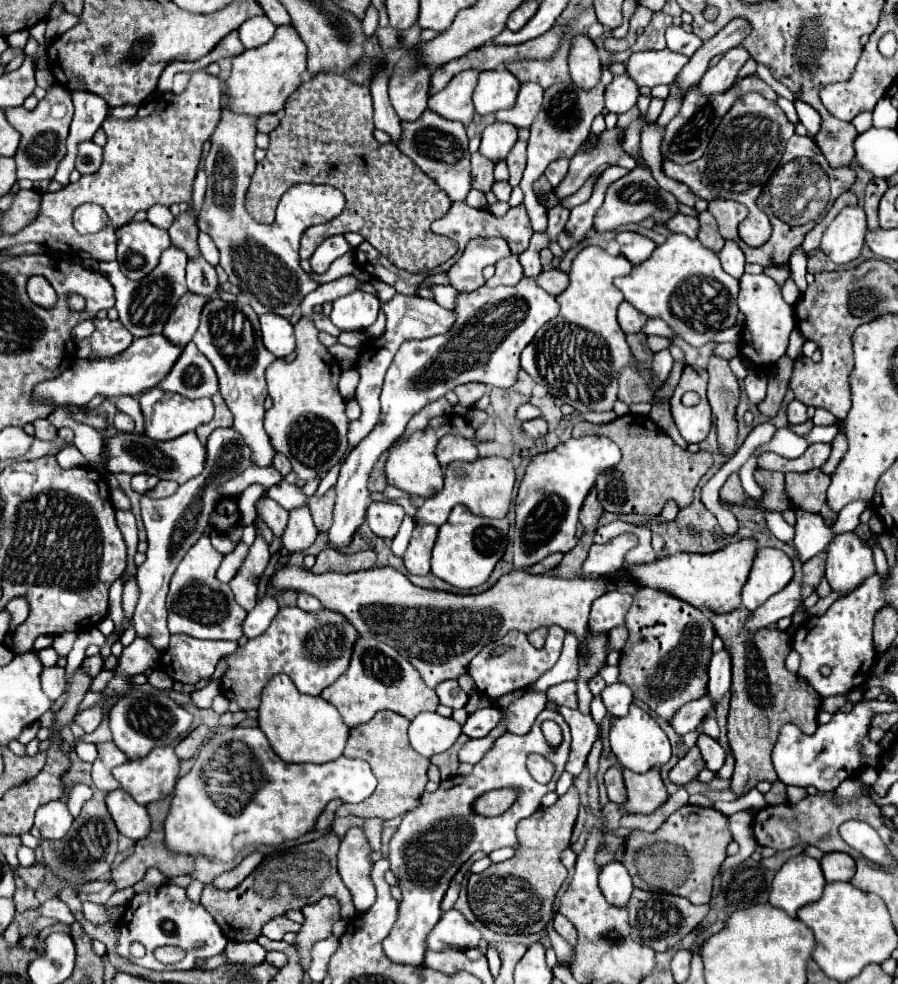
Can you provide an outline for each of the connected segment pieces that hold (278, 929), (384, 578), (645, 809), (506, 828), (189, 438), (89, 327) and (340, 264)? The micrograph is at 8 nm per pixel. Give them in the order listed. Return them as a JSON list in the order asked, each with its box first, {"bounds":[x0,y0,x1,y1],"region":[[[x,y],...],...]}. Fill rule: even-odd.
[{"bounds":[263,916,299,940],"region":[[[277,916],[273,920],[269,920],[265,926],[263,926],[263,936],[267,936],[269,940],[281,940],[287,932],[299,932],[299,924],[285,918],[285,916]]]},{"bounds":[271,566,613,712],"region":[[[287,566],[277,568],[271,584],[277,590],[297,590],[309,592],[321,600],[329,610],[341,612],[361,636],[381,640],[405,656],[419,672],[429,688],[445,680],[457,680],[465,674],[467,664],[481,652],[487,642],[503,638],[507,632],[517,630],[529,634],[539,626],[561,626],[565,632],[577,636],[579,642],[579,678],[577,696],[579,710],[589,712],[593,694],[589,690],[589,680],[599,674],[607,664],[607,634],[589,634],[589,612],[591,604],[613,588],[613,576],[577,576],[571,580],[549,576],[549,574],[529,574],[523,570],[513,570],[503,574],[489,590],[481,594],[451,594],[441,590],[419,588],[407,580],[395,568],[373,568],[349,574],[325,572],[313,574],[303,568]]]},{"bounds":[621,768,667,814],"region":[[[653,768],[645,774],[635,774],[631,770],[623,770],[623,780],[627,786],[627,802],[621,806],[621,812],[633,814],[649,814],[657,810],[667,798],[667,788],[659,776],[659,770]]]},{"bounds":[383,710,571,966],"region":[[[543,710],[537,716],[529,736],[503,734],[501,738],[495,740],[493,748],[483,756],[483,760],[473,766],[473,772],[469,776],[455,776],[451,780],[443,780],[437,792],[423,794],[421,804],[415,812],[407,812],[403,816],[399,828],[395,830],[389,842],[389,854],[387,854],[391,872],[399,880],[399,888],[403,892],[403,898],[399,902],[397,922],[391,928],[389,936],[383,940],[383,950],[389,956],[389,960],[409,966],[423,964],[423,956],[427,950],[425,938],[441,918],[441,908],[439,908],[441,900],[445,896],[445,890],[449,888],[449,882],[459,872],[461,864],[467,862],[479,850],[485,854],[491,854],[493,850],[505,846],[513,846],[517,850],[517,836],[515,836],[517,822],[521,818],[531,816],[541,806],[541,796],[555,790],[555,782],[565,770],[569,746],[571,746],[571,734],[563,716],[555,710]],[[545,720],[555,720],[563,730],[563,744],[557,750],[551,750],[543,738],[541,724]],[[531,752],[545,752],[545,758],[555,766],[553,780],[545,786],[535,782],[525,768],[527,754]],[[507,786],[517,788],[519,798],[507,812],[503,812],[503,816],[487,818],[473,810],[473,802],[481,794]]]},{"bounds":[105,432,207,484],"region":[[[195,432],[183,434],[177,440],[167,440],[167,442],[157,442],[149,440],[149,436],[137,436],[137,434],[119,434],[117,438],[109,438],[105,450],[109,452],[107,460],[107,470],[117,474],[117,472],[127,472],[127,474],[153,474],[159,476],[161,480],[173,480],[177,484],[185,484],[187,480],[199,476],[205,468],[207,460],[207,448],[199,442]]]},{"bounds":[71,320,95,343],"region":[[[91,320],[83,321],[77,324],[71,332],[72,338],[76,343],[79,343],[81,340],[89,337],[93,330],[95,330],[95,325]]]},{"bounds":[309,249,357,285],"region":[[[351,249],[342,257],[335,260],[335,262],[331,264],[330,268],[325,273],[321,275],[311,273],[309,276],[313,278],[315,282],[321,285],[352,274],[356,267],[357,263],[355,259],[355,250]]]}]

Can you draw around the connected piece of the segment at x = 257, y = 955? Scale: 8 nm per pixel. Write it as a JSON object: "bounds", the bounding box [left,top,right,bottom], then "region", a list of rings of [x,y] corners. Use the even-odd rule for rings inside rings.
{"bounds":[225,942,265,966],"region":[[[229,942],[225,948],[227,962],[233,966],[259,966],[265,960],[265,950],[253,942],[253,944],[233,944]]]}

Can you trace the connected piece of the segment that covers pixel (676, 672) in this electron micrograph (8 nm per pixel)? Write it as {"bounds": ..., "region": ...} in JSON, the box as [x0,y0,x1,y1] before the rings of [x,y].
{"bounds":[619,588,715,722],"region":[[[643,588],[633,596],[633,604],[625,616],[625,626],[629,630],[629,638],[621,650],[619,680],[633,690],[635,700],[641,700],[663,720],[671,722],[677,708],[707,694],[707,668],[713,656],[711,642],[715,638],[715,628],[707,614],[689,604],[681,604],[681,600],[673,600],[673,596],[665,596],[665,592],[651,592],[649,588]]]}

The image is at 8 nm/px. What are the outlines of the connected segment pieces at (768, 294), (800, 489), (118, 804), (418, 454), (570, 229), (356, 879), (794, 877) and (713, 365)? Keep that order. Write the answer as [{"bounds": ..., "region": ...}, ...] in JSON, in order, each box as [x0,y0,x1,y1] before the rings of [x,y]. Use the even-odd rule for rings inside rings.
[{"bounds":[739,274,795,368],"region":[[[745,274],[741,278],[739,310],[745,314],[745,328],[739,348],[741,358],[749,360],[757,368],[773,368],[775,362],[787,352],[789,334],[795,326],[793,306],[785,304],[785,300],[781,298],[781,288],[767,274],[759,274],[759,276]]]},{"bounds":[785,470,831,514],"region":[[[809,470],[803,474],[785,474],[785,492],[793,510],[805,510],[819,514],[825,504],[825,492],[831,478],[821,470]]]},{"bounds":[107,790,149,840],"region":[[[113,790],[107,794],[107,810],[119,830],[119,834],[141,840],[149,834],[149,814],[147,808],[137,804],[127,792],[123,790]]]},{"bounds":[385,414,475,498],"region":[[[447,414],[447,416],[431,418],[429,426],[425,430],[413,432],[403,442],[393,442],[393,446],[389,448],[389,458],[387,458],[387,466],[385,466],[387,482],[391,486],[411,494],[411,496],[421,496],[421,498],[435,496],[435,492],[441,490],[441,484],[443,484],[443,470],[441,470],[441,464],[435,458],[435,446],[437,446],[441,436],[448,434],[461,435],[465,438],[473,439],[475,428],[467,422],[465,416]]]},{"bounds":[557,166,627,252],"region":[[[611,166],[609,170],[605,170],[601,174],[596,186],[593,189],[593,193],[589,200],[581,206],[577,206],[571,210],[571,218],[565,226],[565,230],[557,236],[557,242],[559,246],[567,252],[571,246],[575,246],[577,242],[581,242],[585,238],[585,234],[591,230],[593,226],[593,220],[595,218],[597,210],[602,206],[606,190],[611,184],[615,182],[617,178],[625,176],[627,170],[621,168],[621,166]]]},{"bounds":[339,828,375,912],"region":[[[351,828],[341,840],[339,848],[339,874],[353,896],[357,912],[371,908],[375,900],[375,888],[369,878],[371,846],[359,828]]]},{"bounds":[769,854,825,918],"region":[[[799,854],[787,860],[775,874],[769,904],[785,910],[793,918],[799,908],[821,898],[825,884],[819,860]]]},{"bounds":[707,356,739,452],"region":[[[719,356],[709,358],[709,388],[707,398],[715,416],[721,450],[733,452],[737,442],[737,420],[735,406],[739,402],[739,382],[729,368],[729,362]]]}]

